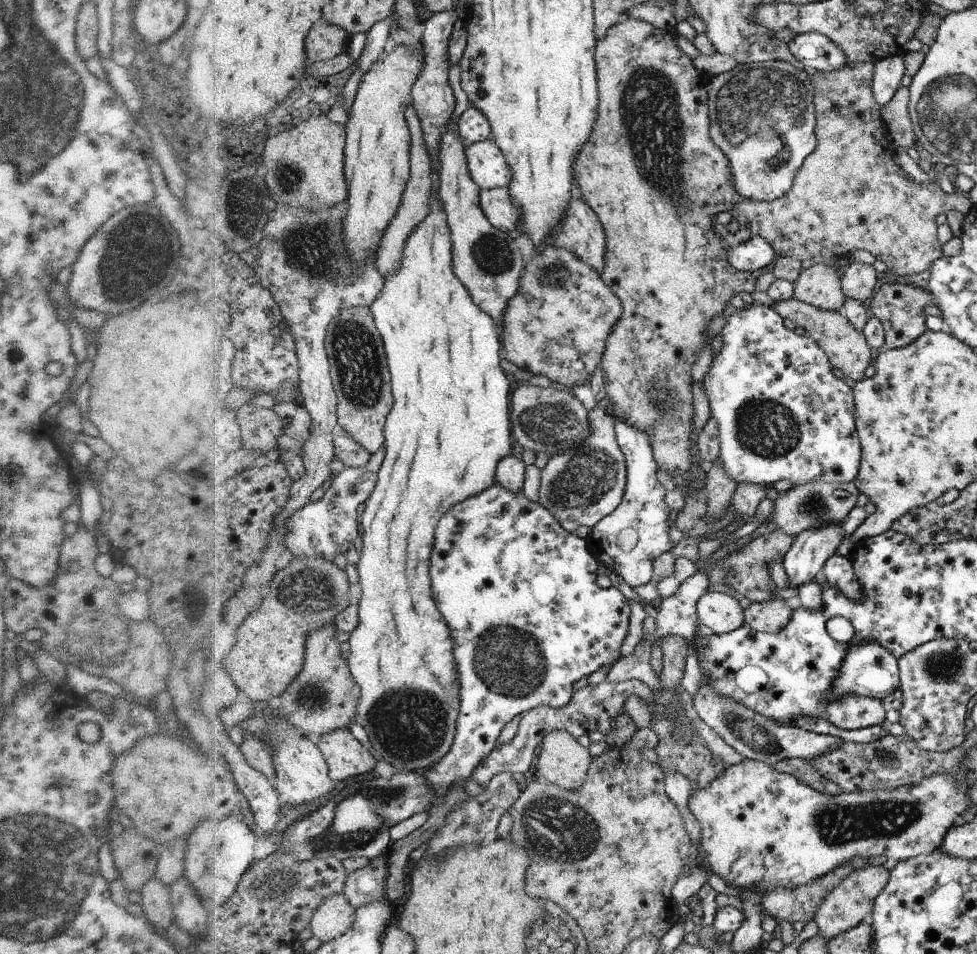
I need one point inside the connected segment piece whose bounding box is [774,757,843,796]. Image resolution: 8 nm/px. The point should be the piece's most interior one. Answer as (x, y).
(802, 769)

